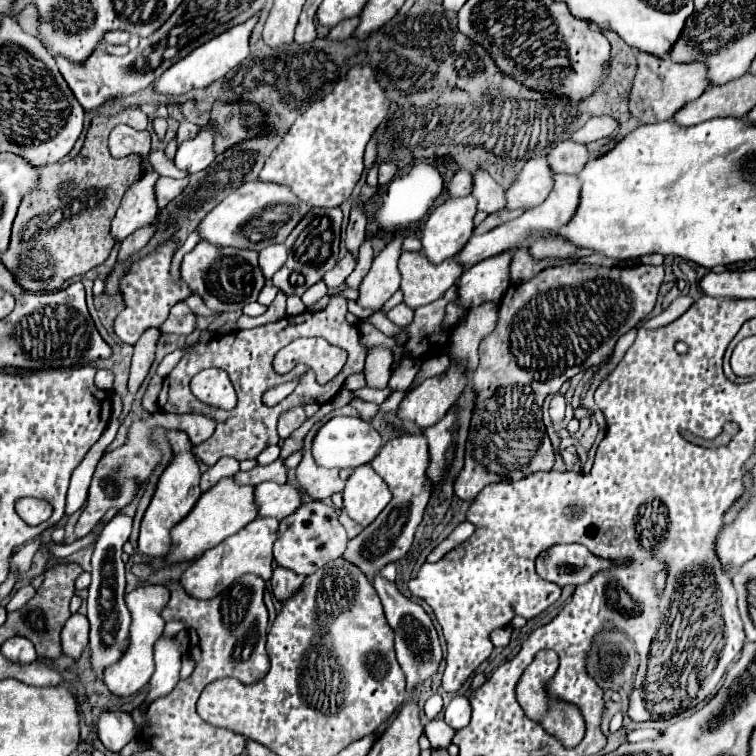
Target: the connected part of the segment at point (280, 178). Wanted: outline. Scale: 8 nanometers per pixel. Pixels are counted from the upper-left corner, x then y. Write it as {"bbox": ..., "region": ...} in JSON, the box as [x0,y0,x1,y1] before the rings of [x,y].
{"bbox":[260,64,392,208],"region":[[[354,64],[346,72],[346,76],[334,84],[332,92],[328,92],[322,100],[316,100],[308,110],[304,110],[296,118],[296,122],[290,126],[288,134],[282,138],[282,142],[276,146],[276,150],[266,160],[266,164],[260,172],[260,180],[290,186],[300,200],[310,202],[312,206],[338,208],[344,200],[348,200],[356,182],[360,180],[360,176],[364,172],[366,144],[368,144],[370,136],[374,134],[374,130],[378,128],[378,124],[382,124],[384,118],[388,116],[390,104],[392,104],[392,100],[388,98],[388,94],[376,80],[374,68],[370,64]]]}

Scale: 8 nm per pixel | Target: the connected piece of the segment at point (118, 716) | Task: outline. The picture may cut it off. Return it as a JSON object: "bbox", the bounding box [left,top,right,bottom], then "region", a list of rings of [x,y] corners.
{"bbox":[98,711,134,752],"region":[[[106,711],[98,720],[98,736],[106,750],[120,752],[134,738],[134,722],[128,712]]]}

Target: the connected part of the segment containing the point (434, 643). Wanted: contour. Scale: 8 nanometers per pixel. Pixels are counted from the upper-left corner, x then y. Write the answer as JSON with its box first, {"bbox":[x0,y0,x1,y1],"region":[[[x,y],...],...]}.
{"bbox":[372,574,442,692],"region":[[[376,574],[372,584],[374,584],[374,588],[376,588],[376,592],[378,592],[380,600],[382,600],[388,626],[396,634],[396,658],[398,658],[398,664],[400,664],[404,676],[406,676],[408,692],[410,692],[412,688],[422,684],[426,678],[436,674],[436,670],[438,670],[438,664],[442,660],[442,650],[440,650],[436,628],[434,628],[432,620],[430,620],[430,616],[422,610],[422,606],[418,606],[412,600],[408,600],[406,596],[402,596],[394,582],[390,582],[390,580],[382,578],[380,574]]]}

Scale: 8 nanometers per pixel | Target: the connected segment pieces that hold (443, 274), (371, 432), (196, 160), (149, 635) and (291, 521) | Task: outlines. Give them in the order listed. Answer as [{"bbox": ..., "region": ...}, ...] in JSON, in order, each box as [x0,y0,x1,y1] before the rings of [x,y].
[{"bbox":[398,252,464,308],"region":[[[404,252],[398,268],[402,274],[400,290],[404,292],[404,304],[410,308],[438,300],[464,272],[454,258],[432,264],[426,256],[422,256],[422,252]]]},{"bbox":[312,416,382,468],"region":[[[338,416],[328,420],[316,434],[312,444],[312,454],[318,466],[324,468],[358,468],[362,464],[368,464],[374,460],[374,456],[382,448],[382,436],[372,428],[370,422],[362,418],[350,418],[350,416]]]},{"bbox":[174,124,216,174],"region":[[[212,124],[200,126],[200,130],[196,132],[194,138],[190,138],[178,146],[178,152],[174,158],[176,166],[188,174],[206,170],[216,158],[214,136],[216,136],[216,130]]]},{"bbox":[104,586,168,698],"region":[[[142,586],[142,588],[136,588],[134,592],[126,594],[126,606],[130,610],[130,616],[132,616],[132,624],[130,624],[130,644],[126,648],[126,652],[122,654],[122,660],[110,664],[104,672],[104,684],[106,688],[114,694],[114,696],[120,696],[120,698],[128,698],[132,694],[136,694],[140,688],[144,688],[152,674],[154,674],[154,658],[152,658],[152,646],[154,642],[162,636],[164,632],[164,620],[160,616],[162,608],[166,606],[166,600],[168,600],[168,592],[164,588],[158,588],[158,586]]]},{"bbox":[274,502,348,576],"region":[[[308,502],[298,508],[292,516],[280,522],[280,534],[274,544],[274,562],[300,576],[310,576],[324,564],[340,558],[346,550],[348,536],[344,526],[338,522],[336,510],[324,502]]]}]

